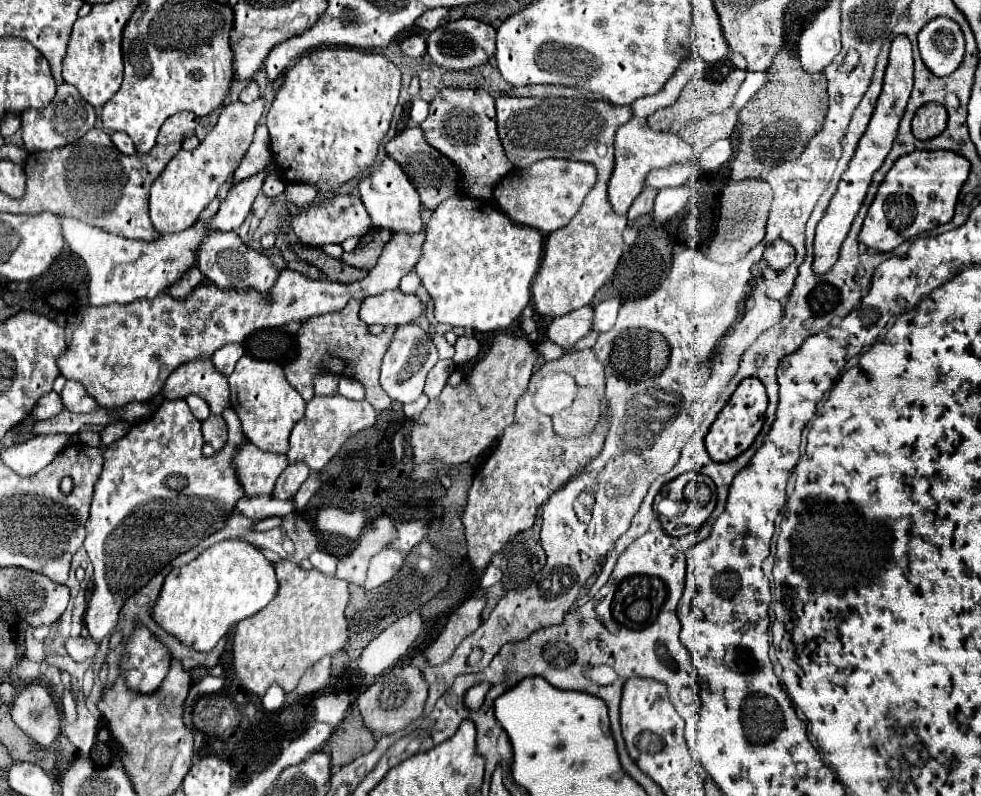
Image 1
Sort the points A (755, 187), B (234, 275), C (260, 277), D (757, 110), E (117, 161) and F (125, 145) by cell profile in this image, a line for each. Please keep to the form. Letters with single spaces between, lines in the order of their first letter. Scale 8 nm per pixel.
A
B C
D
E
F

